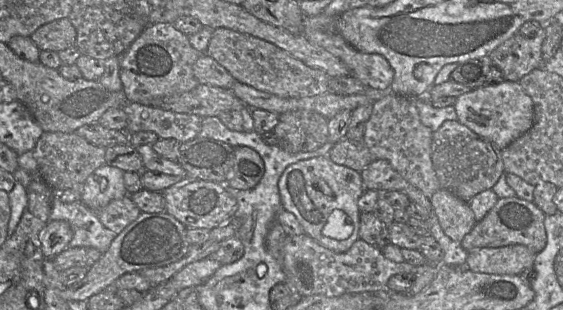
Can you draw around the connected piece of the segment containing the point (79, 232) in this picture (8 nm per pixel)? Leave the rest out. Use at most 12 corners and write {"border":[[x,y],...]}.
{"border":[[53,192],[50,220],[65,221],[70,247],[104,253],[116,236],[81,201]]}

